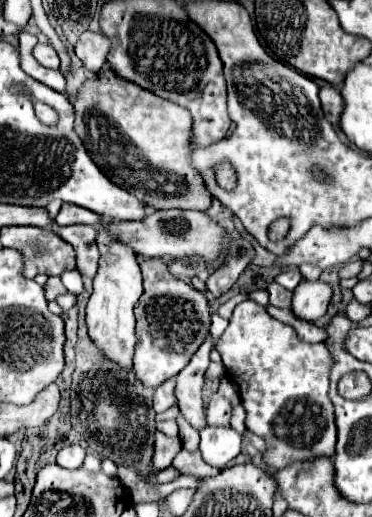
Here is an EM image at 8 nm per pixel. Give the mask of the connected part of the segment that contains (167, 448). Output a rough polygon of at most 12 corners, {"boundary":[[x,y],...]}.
{"boundary":[[157,433],[153,465],[167,469],[183,449],[179,437]]}

